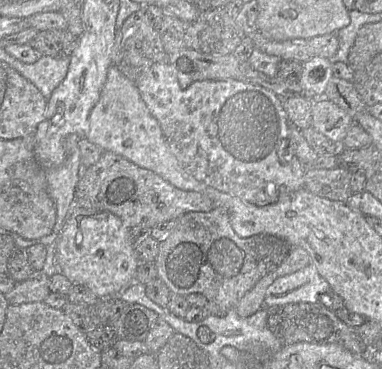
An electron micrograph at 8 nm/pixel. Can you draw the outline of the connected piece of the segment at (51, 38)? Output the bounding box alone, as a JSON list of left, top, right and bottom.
[28,29,79,57]

